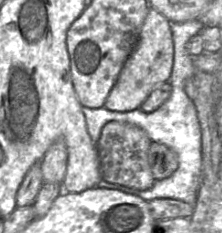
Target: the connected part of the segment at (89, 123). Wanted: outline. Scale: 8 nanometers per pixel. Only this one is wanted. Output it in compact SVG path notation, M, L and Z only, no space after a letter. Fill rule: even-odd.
M201 20L171 23L174 41L174 62L168 83L171 85L172 90L168 100L156 111L145 113L141 109L136 109L129 112L115 112L105 107L95 109L82 106L87 131L95 144L100 138L103 127L109 122L116 121L137 126L149 136L152 142L165 145L175 152L178 157L177 170L170 177L155 181L153 186L147 190L135 190L105 181L100 181L97 187L109 188L136 195L147 202L155 199L175 199L195 206L202 175L202 133L195 105L185 93L185 82L188 79L193 80L196 72L196 68L193 64L194 57L190 56L188 52L188 43L190 39L200 33L204 27L205 25Z

